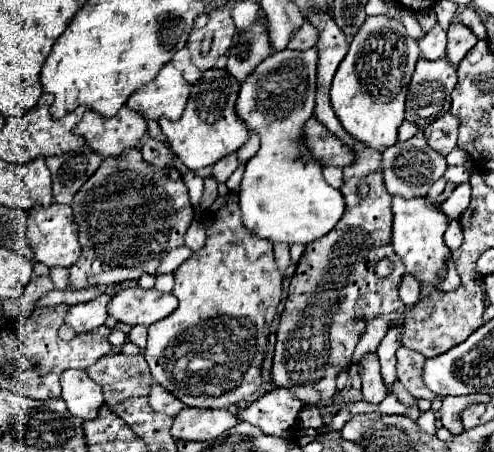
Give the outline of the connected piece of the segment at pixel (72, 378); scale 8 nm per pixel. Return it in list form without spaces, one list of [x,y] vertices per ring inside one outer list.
[[[68,369],[61,374],[61,398],[71,416],[93,420],[103,404],[101,388],[87,376],[85,370]]]

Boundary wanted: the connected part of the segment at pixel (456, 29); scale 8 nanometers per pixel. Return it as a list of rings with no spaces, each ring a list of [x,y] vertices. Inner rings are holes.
[[[451,24],[447,30],[447,36],[449,36],[447,58],[453,66],[457,66],[463,60],[463,56],[475,46],[477,36],[473,34],[471,28],[467,28],[463,24]]]

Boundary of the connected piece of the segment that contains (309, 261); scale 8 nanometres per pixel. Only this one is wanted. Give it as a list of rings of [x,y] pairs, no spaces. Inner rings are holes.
[[[323,12],[311,14],[311,22],[319,28],[319,68],[317,68],[317,100],[315,100],[315,112],[313,116],[337,138],[341,140],[345,146],[349,146],[355,154],[355,162],[343,168],[343,186],[341,186],[341,194],[345,198],[345,214],[339,220],[339,224],[323,238],[311,242],[299,264],[297,270],[291,278],[289,284],[289,302],[285,302],[285,310],[281,314],[281,322],[279,322],[279,330],[277,330],[277,344],[275,344],[275,356],[273,356],[273,370],[271,370],[271,378],[275,382],[275,386],[279,388],[287,388],[289,392],[295,394],[295,398],[299,398],[305,406],[317,406],[321,402],[327,402],[335,396],[337,392],[337,376],[341,370],[349,368],[351,360],[353,360],[353,350],[361,338],[361,334],[365,332],[367,324],[375,318],[383,318],[387,322],[395,322],[399,324],[403,320],[403,312],[405,312],[405,304],[399,300],[399,284],[403,278],[403,268],[393,268],[389,276],[381,278],[375,274],[375,264],[383,258],[393,256],[391,252],[391,196],[389,192],[383,188],[383,176],[381,176],[381,162],[379,150],[371,150],[365,144],[361,144],[359,140],[355,140],[353,136],[349,136],[341,122],[337,120],[331,104],[329,104],[329,86],[333,80],[333,74],[337,70],[337,66],[341,64],[341,60],[347,54],[347,40],[341,32],[341,28],[333,22],[331,16],[323,16]],[[361,182],[369,184],[369,192],[367,196],[359,194],[359,184]]]

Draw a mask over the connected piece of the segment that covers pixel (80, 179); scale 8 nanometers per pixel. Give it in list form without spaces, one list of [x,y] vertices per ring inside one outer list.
[[[87,144],[77,152],[65,152],[45,158],[47,168],[53,174],[53,196],[59,204],[71,204],[73,194],[85,184],[99,168],[103,158]]]

